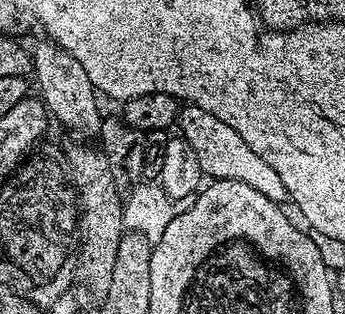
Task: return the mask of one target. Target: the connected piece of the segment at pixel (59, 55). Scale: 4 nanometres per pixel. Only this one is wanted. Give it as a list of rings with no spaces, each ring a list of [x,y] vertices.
[[[48,38],[40,39],[34,42],[33,52],[31,48],[31,68],[33,64],[32,79],[35,81],[36,91],[37,88],[41,91],[39,99],[44,104],[46,113],[52,119],[54,116],[77,139],[74,141],[89,142],[92,141],[89,140],[92,136],[93,139],[100,137],[103,113],[97,105],[99,93],[91,78],[87,78],[83,66],[79,66],[79,62],[75,62],[75,58],[71,58],[71,54],[63,50],[63,46]]]

